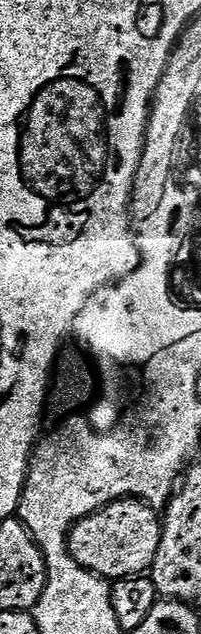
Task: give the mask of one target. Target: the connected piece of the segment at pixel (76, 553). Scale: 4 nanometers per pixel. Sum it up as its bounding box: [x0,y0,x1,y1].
[68,498,161,581]

